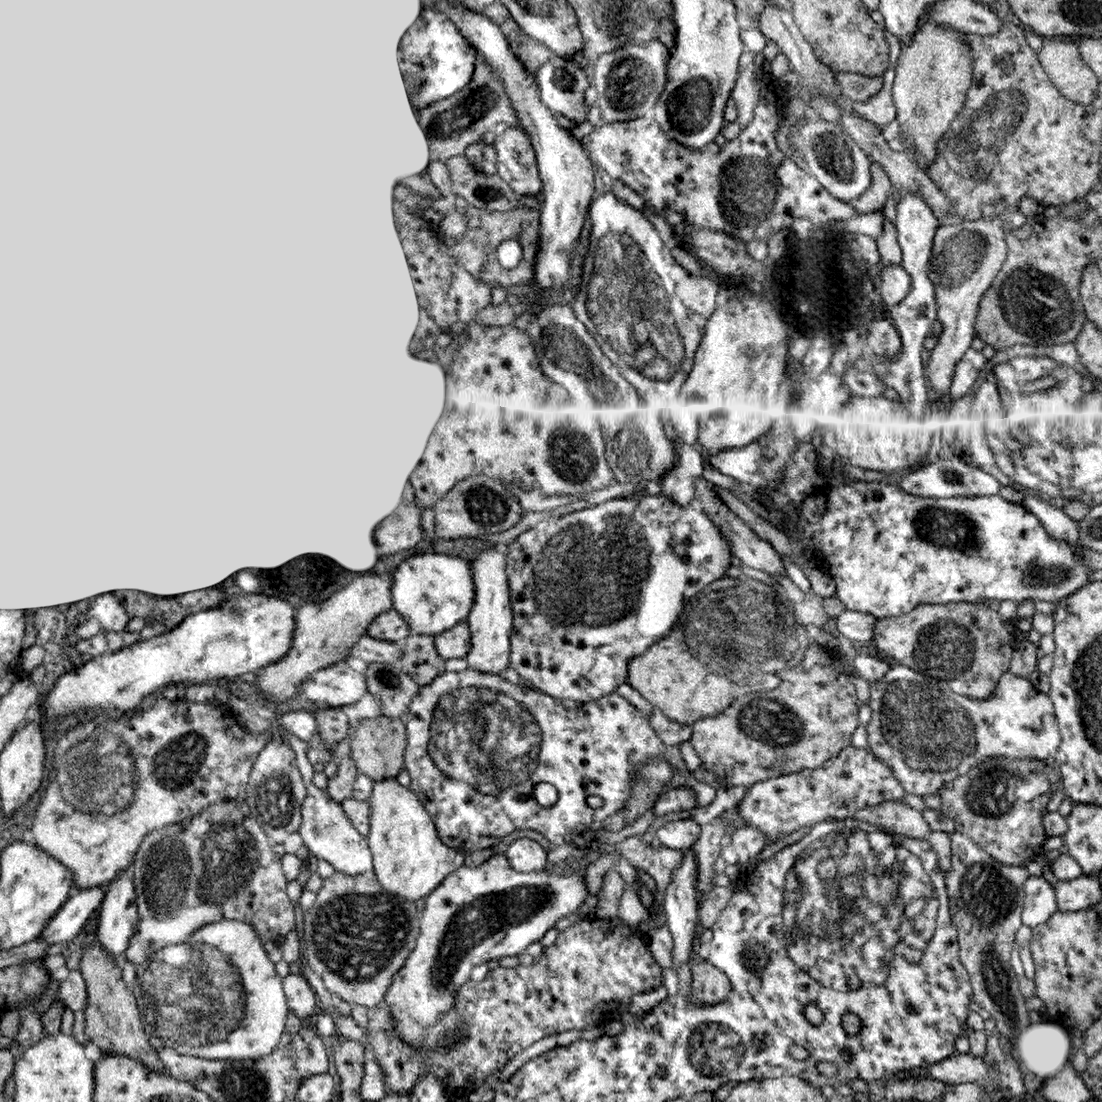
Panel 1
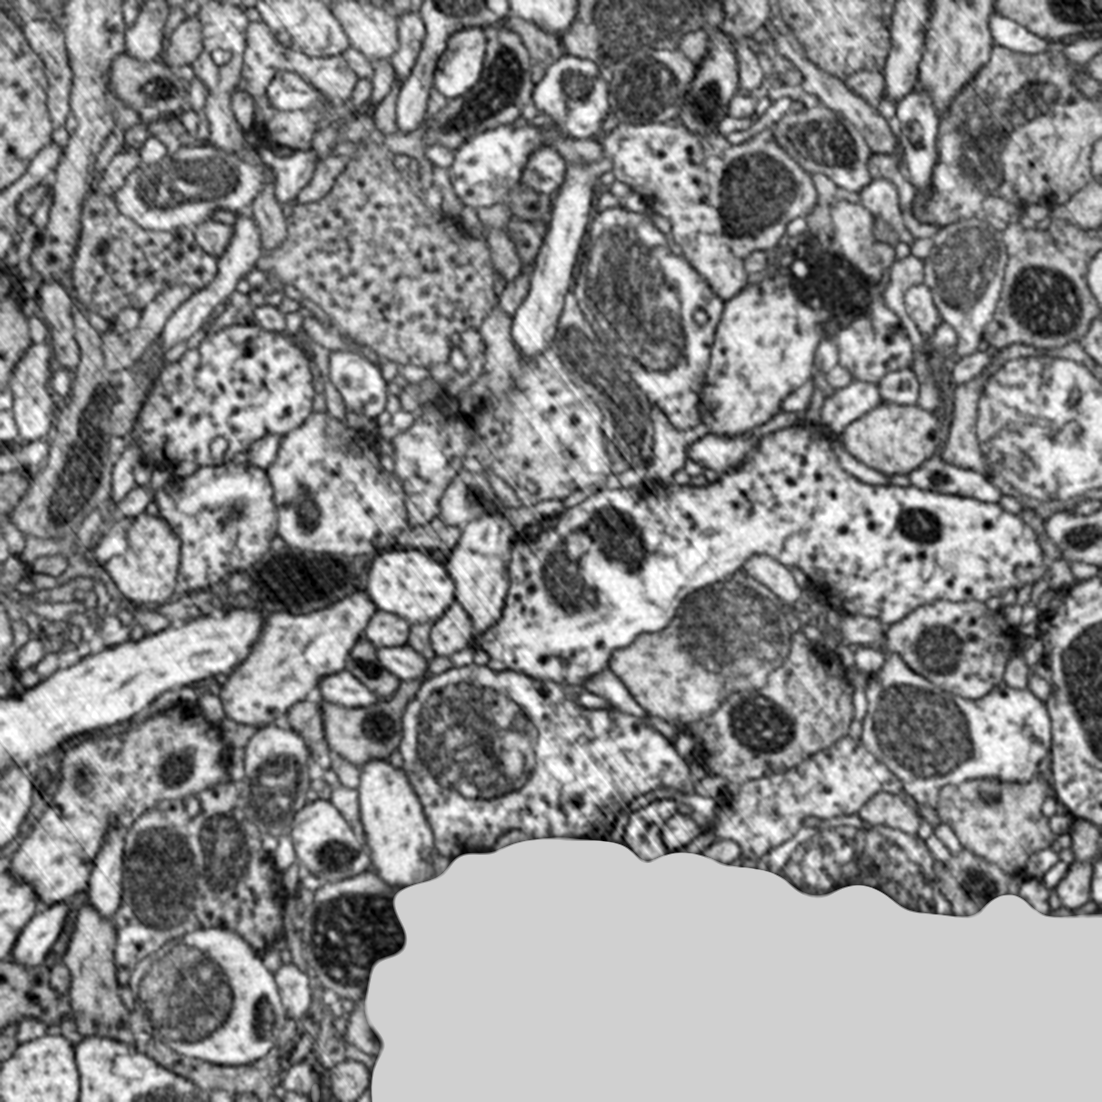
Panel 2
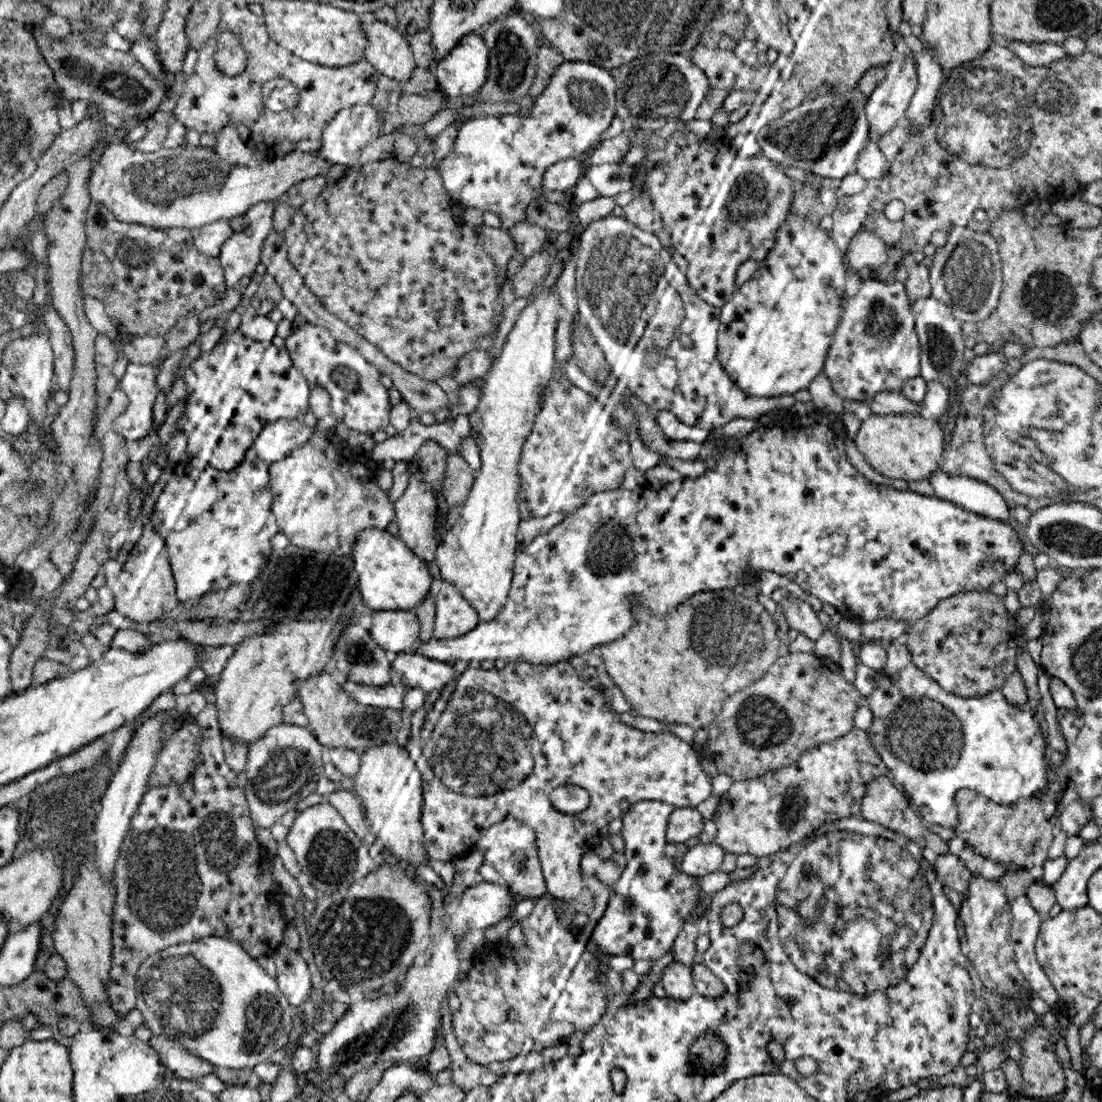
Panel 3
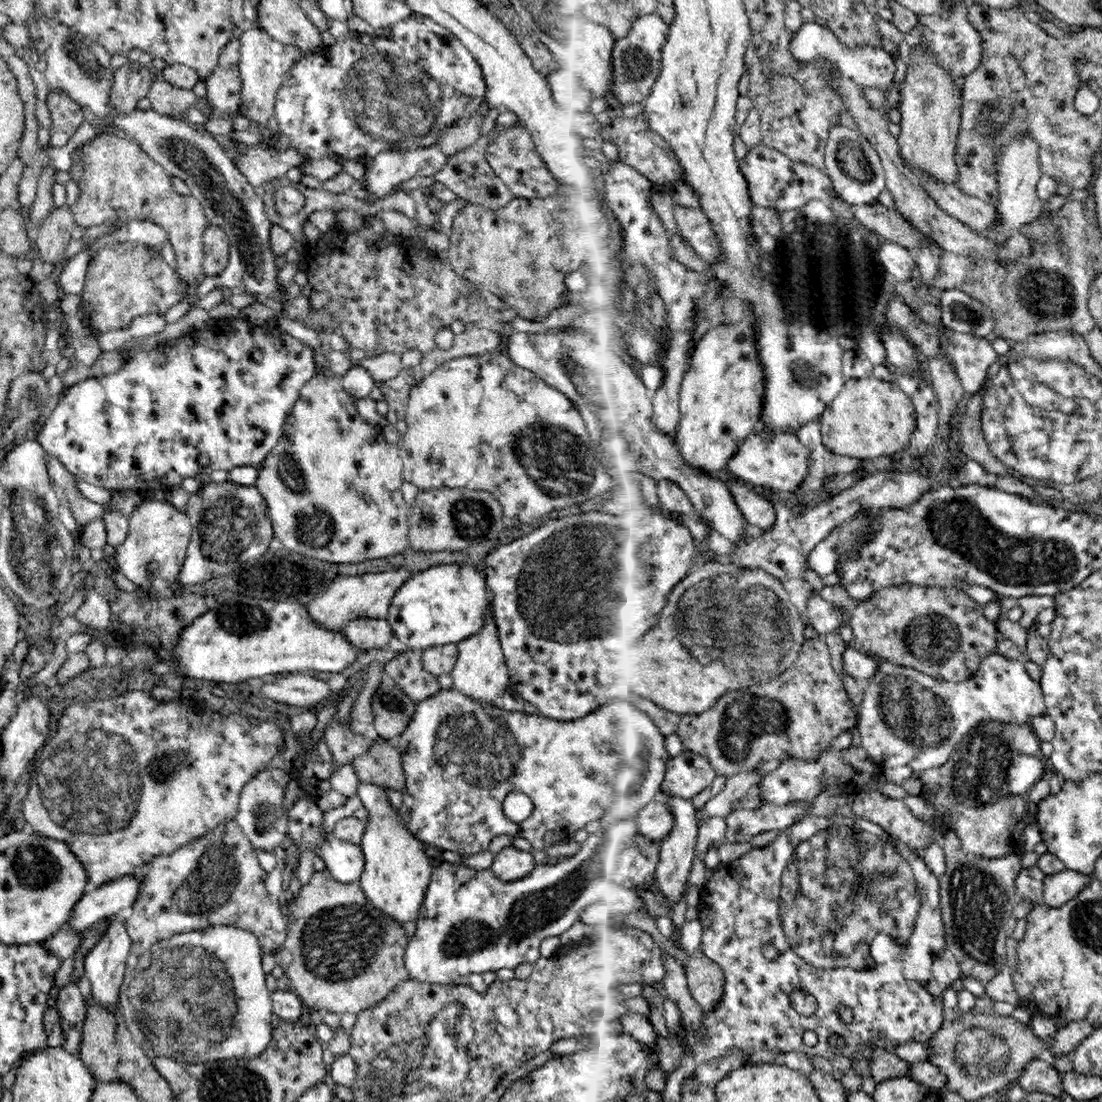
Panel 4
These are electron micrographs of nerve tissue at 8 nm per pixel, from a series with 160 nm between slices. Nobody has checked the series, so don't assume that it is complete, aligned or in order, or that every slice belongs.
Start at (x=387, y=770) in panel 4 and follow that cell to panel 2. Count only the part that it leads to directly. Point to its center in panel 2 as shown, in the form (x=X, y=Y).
(x=357, y=734)

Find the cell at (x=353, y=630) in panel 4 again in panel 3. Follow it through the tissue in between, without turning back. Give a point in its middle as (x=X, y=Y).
(x=398, y=631)

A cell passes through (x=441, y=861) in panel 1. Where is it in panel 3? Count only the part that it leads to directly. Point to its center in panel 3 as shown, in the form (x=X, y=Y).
(x=391, y=784)

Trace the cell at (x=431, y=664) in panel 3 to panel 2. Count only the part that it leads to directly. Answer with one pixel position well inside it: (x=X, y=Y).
(x=407, y=663)

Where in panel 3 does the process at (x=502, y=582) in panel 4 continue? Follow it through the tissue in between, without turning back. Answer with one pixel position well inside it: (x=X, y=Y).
(x=790, y=502)

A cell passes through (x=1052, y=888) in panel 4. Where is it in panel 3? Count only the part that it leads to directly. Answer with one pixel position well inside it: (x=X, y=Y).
(x=1071, y=892)

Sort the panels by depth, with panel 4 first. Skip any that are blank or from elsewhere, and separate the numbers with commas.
4, 1, 2, 3

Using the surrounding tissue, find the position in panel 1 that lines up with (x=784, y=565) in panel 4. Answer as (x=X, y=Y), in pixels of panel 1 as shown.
(x=792, y=574)

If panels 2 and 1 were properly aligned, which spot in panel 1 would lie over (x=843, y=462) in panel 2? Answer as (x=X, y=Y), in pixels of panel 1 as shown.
(x=851, y=462)

